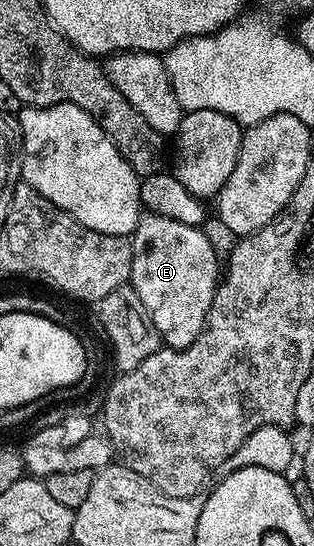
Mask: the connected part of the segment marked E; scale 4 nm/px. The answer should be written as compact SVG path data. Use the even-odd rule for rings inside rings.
M143 215L132 233L129 287L140 294L167 348L187 348L206 329L206 319L220 283L219 253L212 250L201 227L184 226L172 218Z

